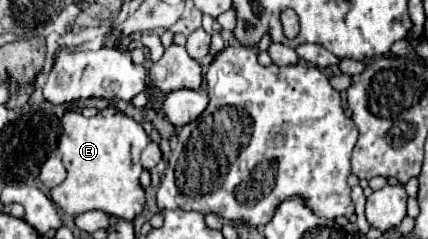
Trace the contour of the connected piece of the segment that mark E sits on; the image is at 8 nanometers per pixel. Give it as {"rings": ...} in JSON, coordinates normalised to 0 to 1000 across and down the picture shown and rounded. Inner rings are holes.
{"rings":[[[152,469],[143,531],[138,636],[157,745],[119,787],[119,837],[166,904],[203,879],[236,879],[255,904],[311,929],[339,862],[339,795],[325,762],[334,720],[325,644],[348,603],[348,569],[334,527],[283,469],[213,494],[185,469]]]}

